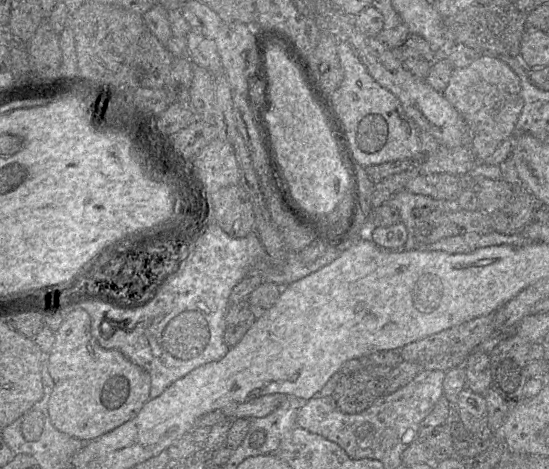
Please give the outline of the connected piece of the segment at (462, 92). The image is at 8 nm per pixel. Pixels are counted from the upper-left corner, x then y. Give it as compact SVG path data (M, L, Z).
M479 55L469 66L453 69L449 83L442 94L470 127L473 135L471 146L446 148L439 145L437 154L424 165L417 166L415 160L415 165L411 169L375 183L372 194L373 210L387 203L393 195L403 190L409 181L420 174L447 173L461 177L467 175L476 165L485 164L485 160L495 152L503 141L515 135L516 124L523 108L522 89L518 76L501 59L492 55Z

